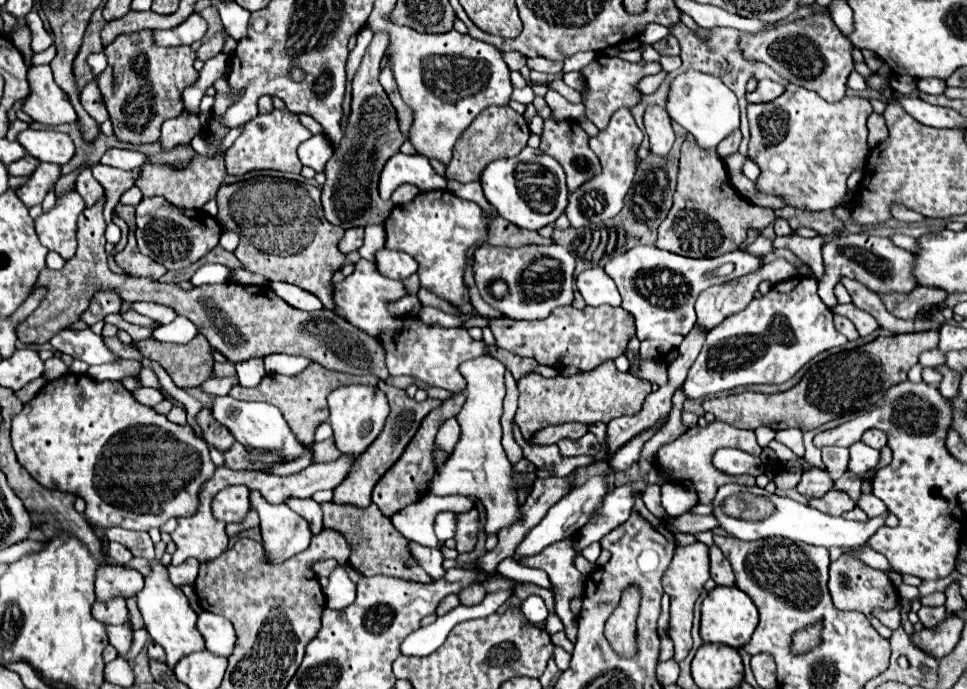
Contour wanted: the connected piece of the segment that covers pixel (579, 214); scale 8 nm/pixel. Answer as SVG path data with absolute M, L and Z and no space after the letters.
M616 110L616 114L610 118L608 128L590 140L590 148L600 158L604 172L570 194L566 216L568 216L572 228L582 228L588 224L598 224L598 222L610 220L622 210L624 196L626 196L626 192L632 184L634 172L636 172L636 152L638 152L640 142L642 142L642 132L636 126L636 122L628 110Z

